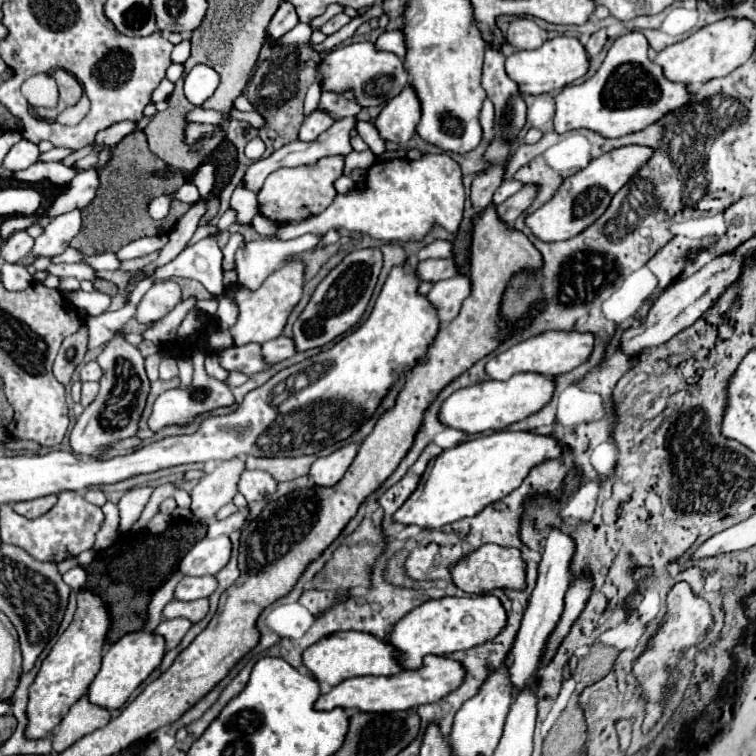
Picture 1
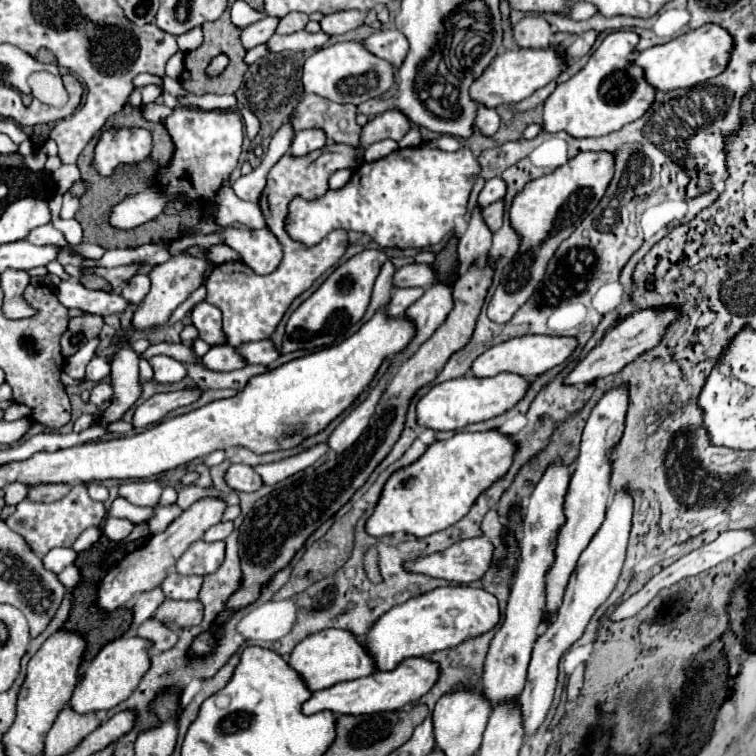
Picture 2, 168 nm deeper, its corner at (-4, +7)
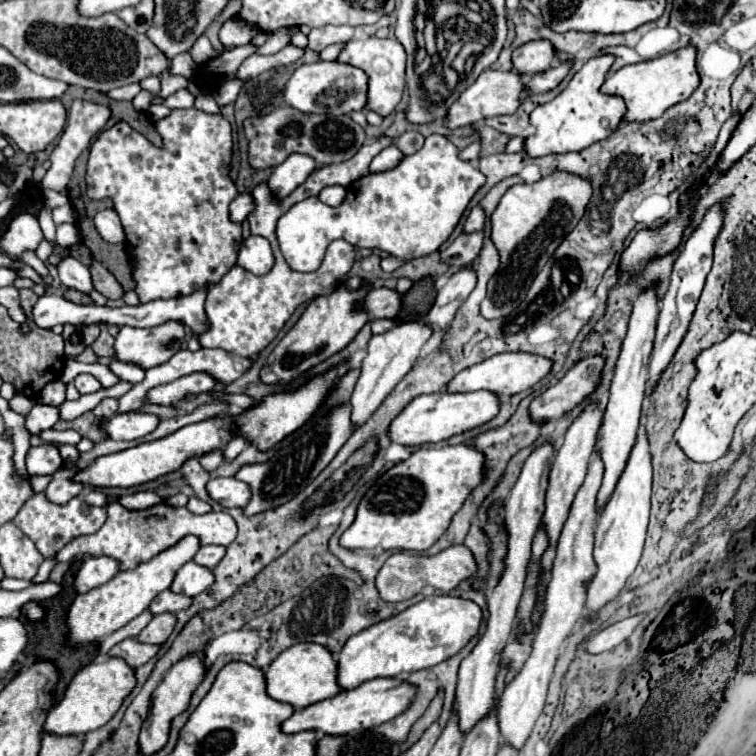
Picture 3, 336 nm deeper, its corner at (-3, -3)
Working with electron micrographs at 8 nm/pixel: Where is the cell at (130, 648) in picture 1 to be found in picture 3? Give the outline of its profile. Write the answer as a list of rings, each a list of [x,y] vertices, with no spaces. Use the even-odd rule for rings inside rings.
[[[109,658],[105,662],[87,664],[75,674],[63,700],[49,712],[45,720],[45,732],[87,734],[91,730],[105,726],[121,708],[123,700],[133,692],[135,684],[137,684],[135,670],[123,658]]]

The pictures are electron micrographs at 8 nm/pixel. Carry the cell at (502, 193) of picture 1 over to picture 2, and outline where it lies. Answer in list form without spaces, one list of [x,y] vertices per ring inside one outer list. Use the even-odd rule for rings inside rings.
[[[500,178],[488,180],[486,186],[482,188],[480,196],[478,196],[478,206],[480,206],[480,208],[486,208],[486,206],[490,206],[492,202],[500,200],[504,194],[506,194],[506,184],[502,184]]]

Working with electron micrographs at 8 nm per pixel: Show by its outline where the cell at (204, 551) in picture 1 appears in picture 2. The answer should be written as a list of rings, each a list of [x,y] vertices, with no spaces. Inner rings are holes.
[[[204,540],[194,542],[176,562],[176,572],[206,576],[214,574],[224,560],[224,542],[206,544]]]

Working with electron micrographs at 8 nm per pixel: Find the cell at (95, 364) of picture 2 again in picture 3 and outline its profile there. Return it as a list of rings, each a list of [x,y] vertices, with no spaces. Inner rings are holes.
[[[79,374],[73,384],[75,384],[75,388],[77,388],[81,394],[91,394],[91,392],[101,390],[101,382],[99,382],[95,376],[91,376],[91,374]]]

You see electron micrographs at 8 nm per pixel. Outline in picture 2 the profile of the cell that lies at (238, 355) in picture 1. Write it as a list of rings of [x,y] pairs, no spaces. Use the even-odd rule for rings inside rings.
[[[228,344],[212,346],[200,358],[200,362],[206,370],[212,370],[212,372],[230,372],[246,366],[246,360],[242,360],[242,356],[238,356],[238,352],[234,352],[234,348]]]

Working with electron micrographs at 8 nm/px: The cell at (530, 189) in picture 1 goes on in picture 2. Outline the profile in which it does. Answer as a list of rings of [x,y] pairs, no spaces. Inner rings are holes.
[[[502,200],[490,204],[490,206],[486,206],[482,210],[482,220],[490,228],[490,232],[494,232],[494,230],[498,230],[502,226],[502,216],[504,216],[504,202]]]

